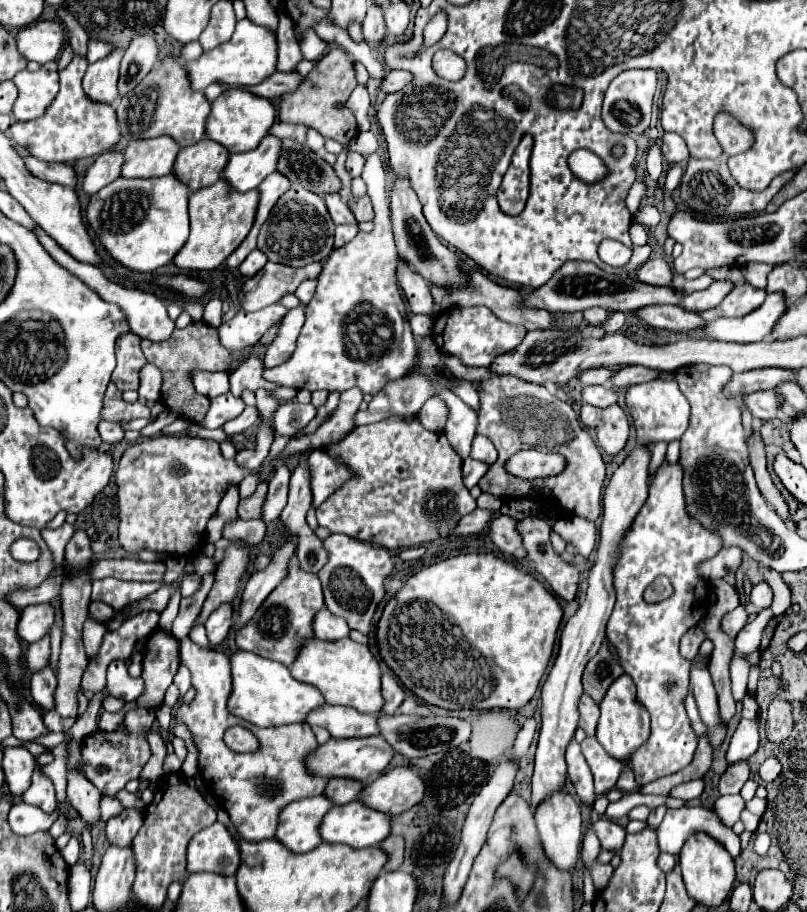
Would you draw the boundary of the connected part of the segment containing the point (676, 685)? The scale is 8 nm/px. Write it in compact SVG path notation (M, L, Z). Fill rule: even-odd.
M662 463L650 483L648 501L622 541L620 561L614 571L616 605L606 627L606 635L610 643L616 645L624 671L636 683L638 701L644 703L652 717L652 733L648 741L624 761L610 757L594 737L584 737L582 755L592 769L596 795L604 795L614 789L624 767L630 767L636 775L636 783L644 785L658 777L672 775L692 761L696 751L696 733L690 727L684 709L690 661L678 653L678 641L708 611L708 601L704 601L708 581L700 577L696 565L708 557L714 557L720 549L722 543L716 533L704 529L698 521L688 517L684 509L680 465ZM658 575L666 575L672 581L674 595L666 601L650 605L642 599L642 593Z

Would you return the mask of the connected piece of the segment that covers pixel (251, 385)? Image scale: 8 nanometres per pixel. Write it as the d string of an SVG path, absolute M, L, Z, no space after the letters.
M250 355L244 363L240 363L238 369L234 369L230 373L230 391L234 397L242 397L242 391L256 391L260 387L280 385L266 381L262 377L262 371L264 371L264 363L260 361L260 357L256 355Z

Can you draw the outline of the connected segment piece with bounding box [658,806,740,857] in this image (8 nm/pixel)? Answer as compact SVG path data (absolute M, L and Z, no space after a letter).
M701 806L668 808L658 827L660 851L666 851L678 857L688 837L696 833L710 835L712 839L720 841L730 855L738 857L740 853L738 835L734 835L732 829L724 829L724 825L720 825L720 819L712 809L704 809Z

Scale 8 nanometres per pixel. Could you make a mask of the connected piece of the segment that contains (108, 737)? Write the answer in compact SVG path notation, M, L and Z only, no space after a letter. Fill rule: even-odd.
M132 707L126 713L124 725L128 727L128 735L124 733L94 733L86 739L80 741L80 765L78 769L88 777L88 781L92 781L92 785L96 785L96 789L102 793L102 797L116 797L118 791L124 789L124 785L132 779L138 779L142 767L148 763L148 759L152 757L150 745L144 739L144 731L152 727L156 719L154 709L144 709L144 707Z

